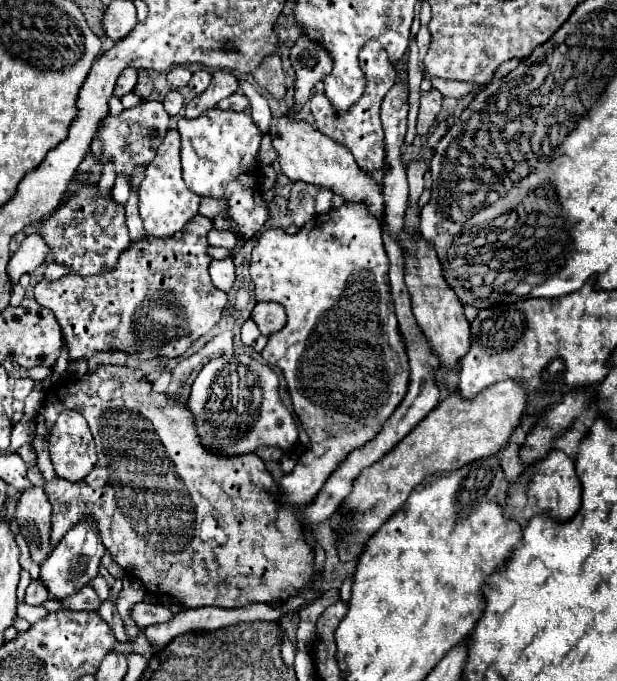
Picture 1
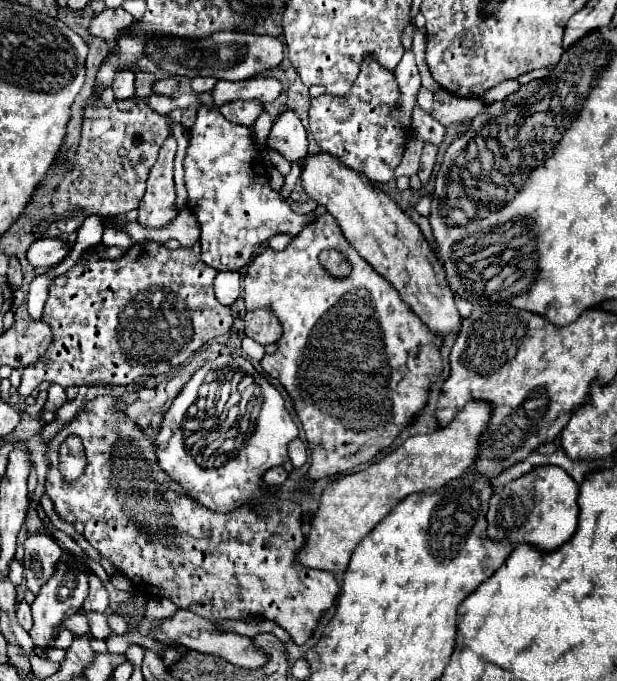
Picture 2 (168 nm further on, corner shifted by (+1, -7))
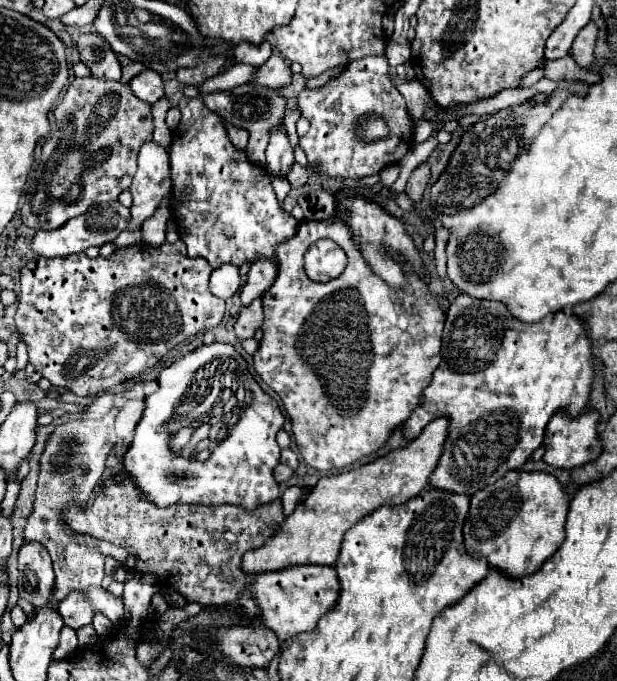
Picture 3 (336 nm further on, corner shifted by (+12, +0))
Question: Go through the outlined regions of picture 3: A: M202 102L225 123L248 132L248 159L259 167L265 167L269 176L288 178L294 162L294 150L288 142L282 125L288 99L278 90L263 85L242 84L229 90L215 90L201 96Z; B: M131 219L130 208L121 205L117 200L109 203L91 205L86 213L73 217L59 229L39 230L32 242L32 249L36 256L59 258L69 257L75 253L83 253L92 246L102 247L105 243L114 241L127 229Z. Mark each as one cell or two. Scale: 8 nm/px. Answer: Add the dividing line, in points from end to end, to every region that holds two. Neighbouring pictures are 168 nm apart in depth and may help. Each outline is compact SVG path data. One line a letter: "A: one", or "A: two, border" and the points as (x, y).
A: two, border (282, 126), (280, 125), (270, 132), (264, 151), (265, 166)
B: one

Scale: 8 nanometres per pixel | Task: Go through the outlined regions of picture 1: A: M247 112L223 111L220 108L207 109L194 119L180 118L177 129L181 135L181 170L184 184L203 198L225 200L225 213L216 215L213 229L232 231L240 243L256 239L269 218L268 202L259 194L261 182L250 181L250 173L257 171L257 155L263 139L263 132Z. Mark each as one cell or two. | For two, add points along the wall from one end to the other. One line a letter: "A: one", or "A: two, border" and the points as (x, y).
A: one

